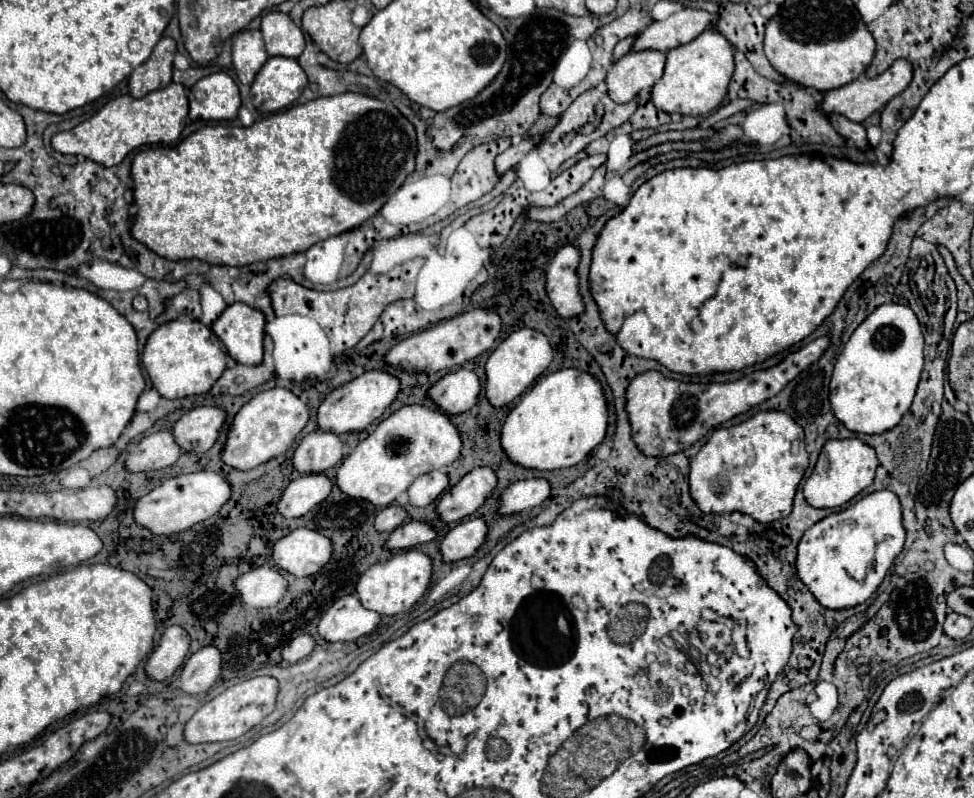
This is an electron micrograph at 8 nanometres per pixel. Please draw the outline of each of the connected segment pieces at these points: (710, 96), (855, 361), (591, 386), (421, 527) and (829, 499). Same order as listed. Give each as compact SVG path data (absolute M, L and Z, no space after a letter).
M708 28L692 42L666 52L664 76L652 88L652 102L668 114L672 112L684 116L708 114L724 100L732 72L734 72L734 54L730 42L718 30Z
M882 304L850 336L834 364L830 406L852 432L882 434L892 430L910 410L922 372L924 338L916 314L902 304Z
M564 368L542 376L510 410L500 444L510 462L530 470L558 470L582 462L606 436L608 408L600 382L588 372Z
M412 520L408 524L398 526L394 532L390 532L386 540L388 550L410 550L418 544L426 544L436 536L436 530L428 522Z
M858 438L828 440L818 456L812 476L804 484L804 498L814 508L838 508L874 482L876 466L878 458L874 448L860 442Z

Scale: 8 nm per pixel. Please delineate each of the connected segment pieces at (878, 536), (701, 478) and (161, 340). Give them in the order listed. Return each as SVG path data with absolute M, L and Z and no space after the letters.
M880 490L864 496L850 508L816 522L798 542L798 578L814 598L830 610L854 608L868 600L882 584L888 568L904 546L902 512L896 494Z
M758 412L738 426L716 428L690 462L690 496L704 514L742 512L768 524L792 512L798 482L808 468L804 432L788 414Z
M170 320L160 324L150 334L142 352L142 364L154 388L170 400L206 394L226 370L226 360L228 354L222 348L218 336L198 320Z

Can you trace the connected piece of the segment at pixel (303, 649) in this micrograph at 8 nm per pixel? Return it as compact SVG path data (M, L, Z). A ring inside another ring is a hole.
M304 634L304 636L294 638L290 644L286 644L280 654L282 654L282 660L284 660L284 662L294 664L294 662L302 660L304 656L308 656L312 650L314 650L314 638Z

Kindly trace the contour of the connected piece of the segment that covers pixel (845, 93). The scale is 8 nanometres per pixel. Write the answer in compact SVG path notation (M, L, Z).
M904 58L896 60L886 72L874 76L874 78L868 78L864 82L860 80L854 80L842 88L836 88L836 90L830 90L826 96L824 96L824 102L822 102L822 110L826 114L844 114L846 118L852 118L854 122L864 122L872 112L880 110L882 106L886 106L894 96L898 96L902 90L908 88L908 84L912 82L912 64Z

